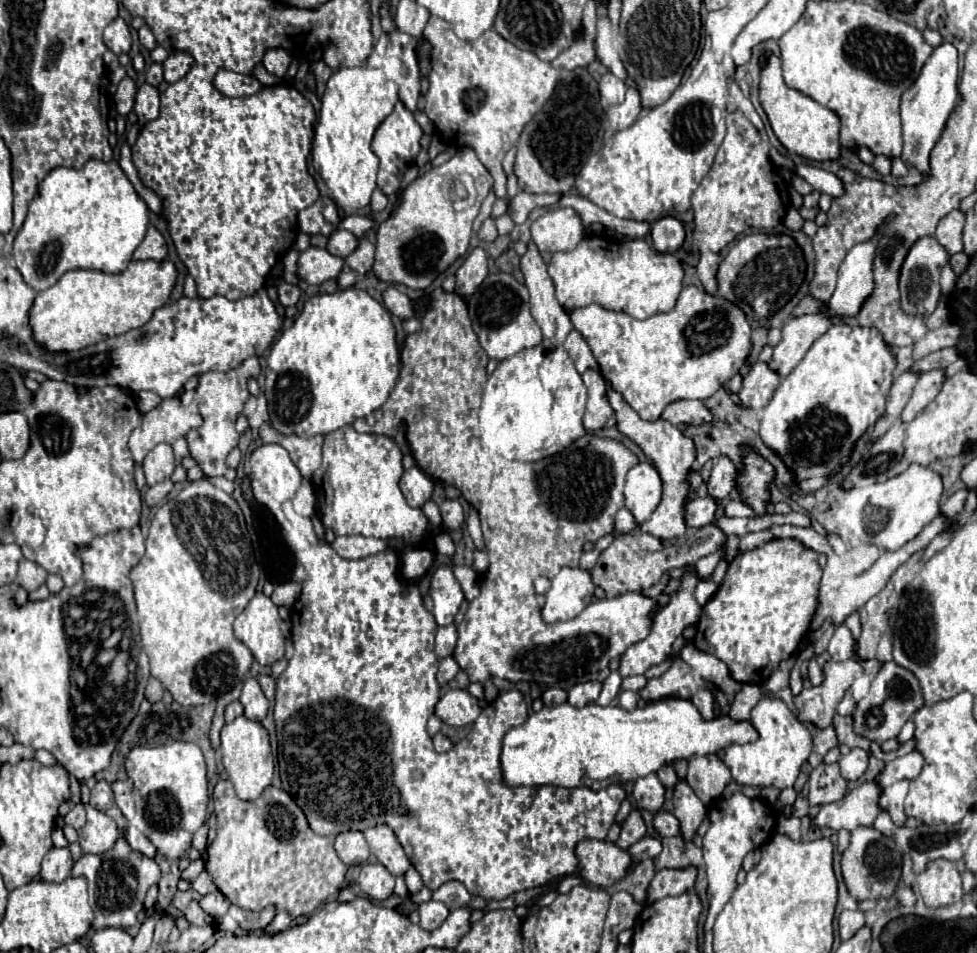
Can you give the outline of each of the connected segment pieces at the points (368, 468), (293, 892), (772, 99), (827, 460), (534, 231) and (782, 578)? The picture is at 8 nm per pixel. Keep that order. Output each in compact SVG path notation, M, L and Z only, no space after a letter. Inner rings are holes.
M343 426L335 432L329 432L325 436L323 444L323 464L319 472L315 474L317 480L321 480L321 492L319 492L319 518L325 528L331 528L337 536L345 534L361 534L361 536L373 536L373 538L403 538L407 542L403 554L401 554L401 574L407 580L419 580L429 566L433 564L433 552L429 548L419 548L421 542L427 538L427 516L419 508L411 508L401 490L399 480L403 474L401 466L401 450L399 446L385 436L377 434L359 434L351 426Z
M219 780L213 790L213 804L217 816L215 840L209 846L207 870L213 876L215 886L225 894L225 898L243 910L263 910L273 904L277 910L287 910L291 918L309 916L321 902L337 896L343 886L347 866L339 860L333 848L335 836L319 836L309 830L305 814L293 802L285 790L269 786L257 800L245 802L235 794L229 780Z
M767 56L761 70L761 90L759 90L759 102L773 126L775 136L779 142L797 156L809 158L809 160L837 160L841 152L839 144L839 118L833 110L817 104L809 96L789 88L781 76L781 60L777 56Z
M837 322L837 324L833 324L821 338L817 338L817 340L811 344L811 348L807 350L805 358L799 362L799 366L797 366L787 378L781 380L781 384L777 386L773 398L769 400L769 404L767 404L767 406L761 410L761 414L759 414L759 416L761 416L761 430L759 430L759 434L761 434L763 442L765 442L771 450L775 450L775 452L785 460L785 464L795 472L795 476L797 476L797 482L795 482L795 484L797 484L803 492L815 492L815 490L819 490L819 488L831 478L831 474L835 474L835 472L841 468L841 464L849 458L849 454L851 454L855 442L859 440L859 436L861 436L869 426L873 426L873 424L877 422L877 418L885 412L885 394L889 392L889 386L893 384L893 370L895 370L895 356L893 356L891 348L885 346L885 340L881 338L881 332L879 332L877 328L847 326L847 324Z
M551 208L531 224L531 238L541 252L569 252L583 234L581 216L573 208Z
M775 538L765 542L763 546L737 554L725 572L723 582L711 600L703 606L697 636L693 644L701 652L709 652L723 660L729 668L729 674L737 682L747 684L763 684L769 676L779 668L779 664L791 658L799 646L799 642L807 636L811 618L819 604L819 582L821 582L821 566L817 562L817 552L805 548L795 538Z

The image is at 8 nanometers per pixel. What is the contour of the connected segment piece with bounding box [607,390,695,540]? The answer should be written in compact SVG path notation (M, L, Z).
M607 390L607 398L611 402L611 408L615 410L617 416L617 426L623 434L627 434L631 440L635 440L641 450L645 452L647 458L655 462L655 468L663 480L663 500L659 508L653 512L653 516L641 524L639 528L647 534L653 534L661 540L669 540L675 536L685 534L685 506L683 500L687 496L687 474L691 470L691 464L695 460L695 444L691 438L687 438L677 426L665 422L665 420L655 420L655 422L643 422L639 414L623 400L623 396L615 390Z

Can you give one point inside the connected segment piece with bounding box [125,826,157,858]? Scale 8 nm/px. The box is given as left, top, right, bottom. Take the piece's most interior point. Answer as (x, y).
(137, 841)

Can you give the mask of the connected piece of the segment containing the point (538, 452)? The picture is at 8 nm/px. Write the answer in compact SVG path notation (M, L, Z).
M545 338L537 346L503 360L487 380L483 404L479 408L481 438L501 446L501 452L511 460L543 460L561 452L585 434L585 402L587 388L567 350Z

